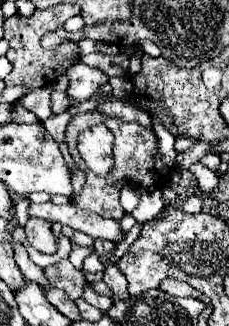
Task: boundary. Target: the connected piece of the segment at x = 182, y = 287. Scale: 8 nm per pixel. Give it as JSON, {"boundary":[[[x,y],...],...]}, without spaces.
{"boundary":[[[164,279],[160,283],[160,289],[170,293],[170,295],[174,295],[174,297],[198,297],[196,291],[188,283],[178,281],[178,279]]]}

